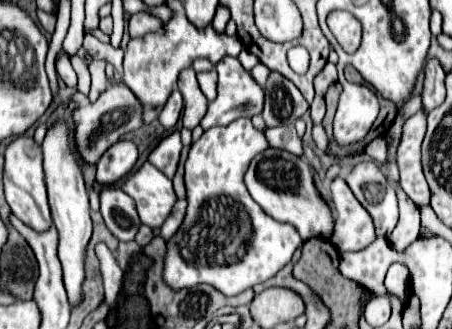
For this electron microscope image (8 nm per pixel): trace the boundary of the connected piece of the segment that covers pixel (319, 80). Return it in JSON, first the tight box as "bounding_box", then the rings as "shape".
{"bounding_box":[315,63,337,105],"shape":[[[327,63],[325,67],[323,67],[323,71],[315,77],[315,101],[321,105],[321,97],[325,95],[325,91],[327,91],[327,87],[331,85],[331,83],[335,83],[337,81],[337,69],[335,69],[335,65],[333,63]]]}

